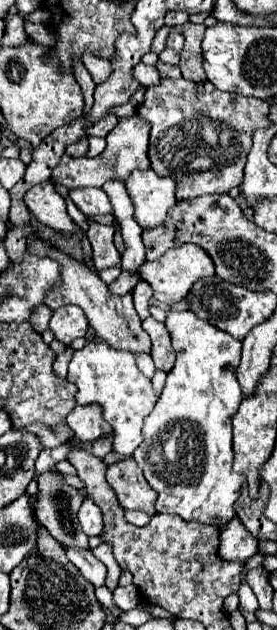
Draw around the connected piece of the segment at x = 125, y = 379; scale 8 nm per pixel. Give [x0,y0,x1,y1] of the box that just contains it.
[67,341,157,455]

